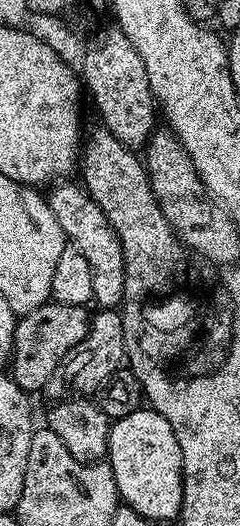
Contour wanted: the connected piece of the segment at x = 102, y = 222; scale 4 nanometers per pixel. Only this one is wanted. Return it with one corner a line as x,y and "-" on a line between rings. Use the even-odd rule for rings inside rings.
61,181
52,188
53,192
48,192
49,208
51,213
55,213
55,217
59,221
61,228
65,230
65,238
72,246
77,248
79,253
83,253
83,257
87,257
87,261
91,265
91,289
93,290
92,302
98,303
96,306
101,309
113,309
120,304
125,298
125,258
123,257
123,249
121,243
117,240
117,233
109,226
107,217
103,213
103,209
98,205
89,192
82,189
76,182

